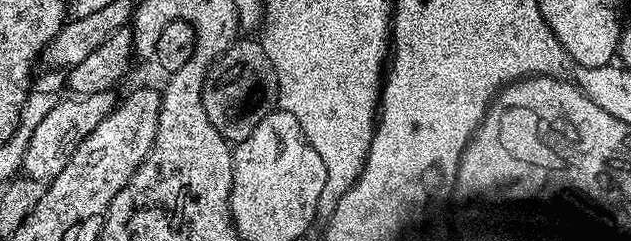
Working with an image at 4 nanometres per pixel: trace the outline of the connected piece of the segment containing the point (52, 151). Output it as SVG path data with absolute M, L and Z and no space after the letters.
M109 89L96 91L92 95L67 96L56 103L52 111L41 120L36 131L32 132L31 139L28 140L27 150L24 151L21 172L29 177L31 181L39 183L49 183L53 177L60 175L64 171L64 163L72 159L76 147L96 127L103 121L106 116L114 109L116 104L115 94Z

